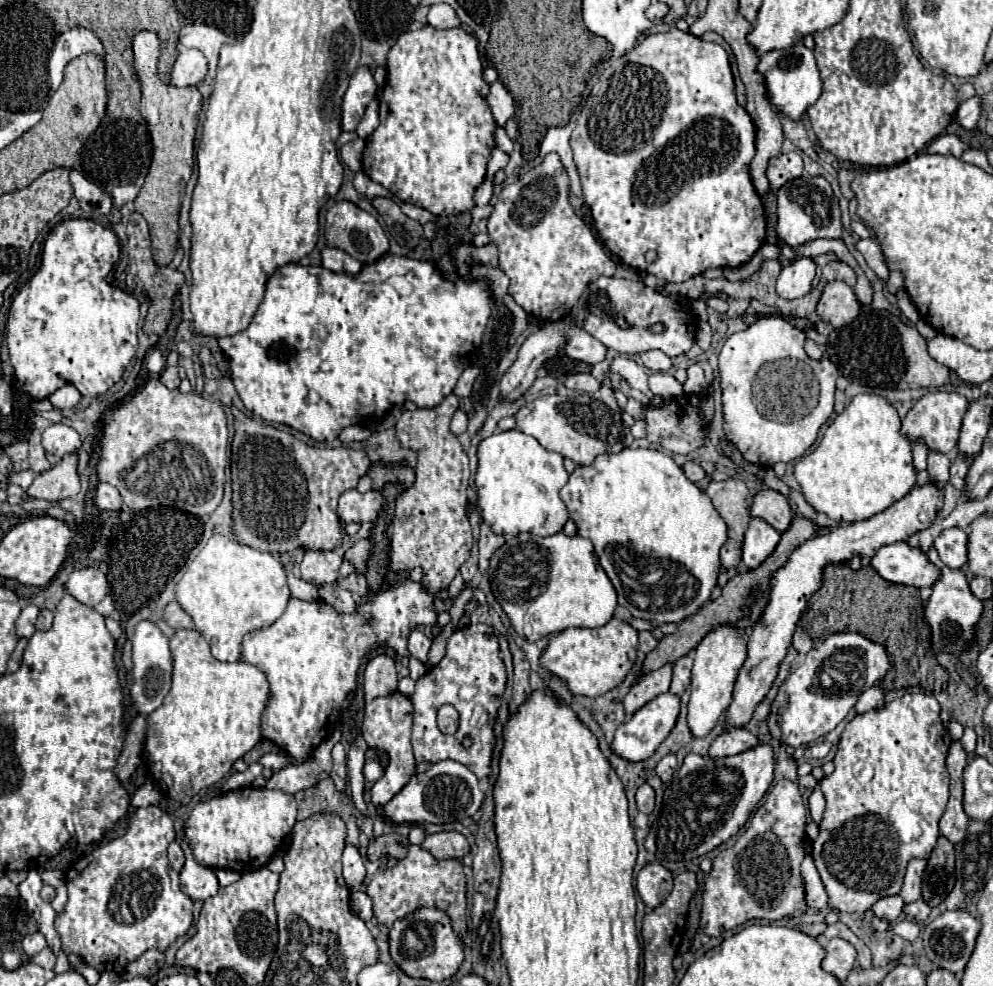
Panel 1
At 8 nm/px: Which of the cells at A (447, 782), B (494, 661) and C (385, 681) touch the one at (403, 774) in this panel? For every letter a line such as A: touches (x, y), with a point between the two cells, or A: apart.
A: touches (398, 792)
B: touches (411, 730)
C: touches (381, 696)

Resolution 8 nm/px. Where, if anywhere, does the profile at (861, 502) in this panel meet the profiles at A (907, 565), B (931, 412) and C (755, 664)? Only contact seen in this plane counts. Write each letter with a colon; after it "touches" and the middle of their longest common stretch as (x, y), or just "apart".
A: apart
B: touches (904, 433)
C: touches (878, 513)

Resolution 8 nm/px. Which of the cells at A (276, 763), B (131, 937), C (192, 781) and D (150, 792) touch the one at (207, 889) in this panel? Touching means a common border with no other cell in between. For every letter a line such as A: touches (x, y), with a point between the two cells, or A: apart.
A: apart
B: touches (182, 890)
C: apart
D: apart

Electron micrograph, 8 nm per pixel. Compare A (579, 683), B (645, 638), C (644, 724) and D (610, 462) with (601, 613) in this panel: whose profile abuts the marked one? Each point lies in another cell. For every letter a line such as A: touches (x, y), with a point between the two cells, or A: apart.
A: touches (583, 627)
B: apart
C: apart
D: touches (601, 565)

